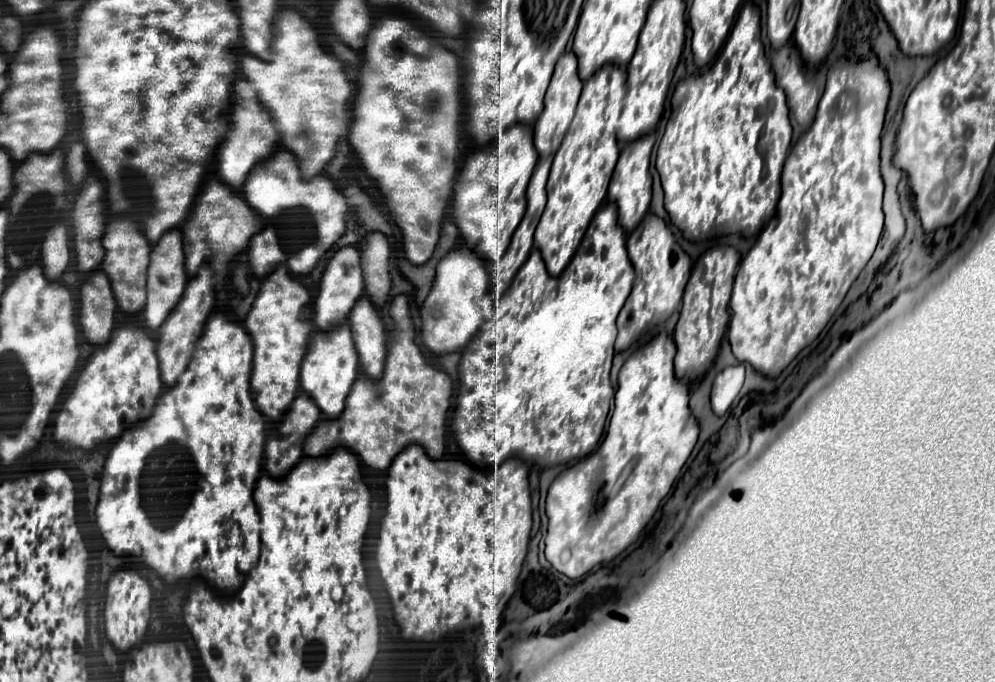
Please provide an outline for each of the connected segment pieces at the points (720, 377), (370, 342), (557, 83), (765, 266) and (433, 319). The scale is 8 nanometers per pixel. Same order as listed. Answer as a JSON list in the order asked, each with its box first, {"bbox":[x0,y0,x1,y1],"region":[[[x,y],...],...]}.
[{"bbox":[712,365,744,415],"region":[[[744,365],[726,367],[722,373],[716,375],[714,387],[712,387],[712,405],[716,413],[724,415],[730,409],[742,385],[744,385]]]},{"bbox":[348,297,386,381],"region":[[[362,297],[356,303],[348,317],[348,323],[356,351],[360,355],[362,373],[368,379],[378,381],[382,377],[386,359],[386,331],[382,319],[378,317],[368,297]]]},{"bbox":[534,53,582,159],"region":[[[564,53],[556,63],[556,71],[552,75],[552,81],[550,81],[550,87],[548,87],[548,93],[544,99],[544,111],[538,117],[538,121],[534,123],[534,145],[542,159],[546,159],[558,151],[558,147],[568,131],[568,125],[574,117],[574,111],[576,111],[576,105],[580,99],[580,91],[582,91],[582,81],[578,77],[578,59],[574,53]]]},{"bbox":[728,59,890,379],"region":[[[840,59],[834,63],[828,71],[826,91],[818,104],[812,129],[798,139],[784,163],[778,213],[762,229],[754,247],[738,267],[730,301],[732,319],[728,341],[740,363],[750,363],[758,373],[770,379],[776,379],[790,361],[822,333],[878,245],[884,225],[880,131],[888,97],[890,83],[878,59],[868,59],[864,63]]]},{"bbox":[422,247,488,353],"region":[[[466,247],[450,251],[436,267],[436,279],[422,307],[422,341],[436,353],[454,353],[464,349],[484,323],[482,301],[488,295],[488,273],[484,263]]]}]

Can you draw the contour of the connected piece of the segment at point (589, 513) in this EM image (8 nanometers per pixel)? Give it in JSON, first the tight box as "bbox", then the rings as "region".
{"bbox":[546,333,698,579],"region":[[[660,333],[654,341],[650,341],[644,349],[638,349],[622,365],[618,375],[618,391],[614,397],[614,415],[610,419],[606,439],[598,451],[574,467],[562,471],[548,489],[546,559],[556,571],[564,573],[570,579],[578,579],[586,575],[594,565],[610,561],[640,537],[642,529],[658,511],[660,501],[670,493],[674,481],[680,477],[680,471],[696,445],[698,423],[688,407],[688,385],[678,381],[674,375],[674,355],[674,341]]]}

